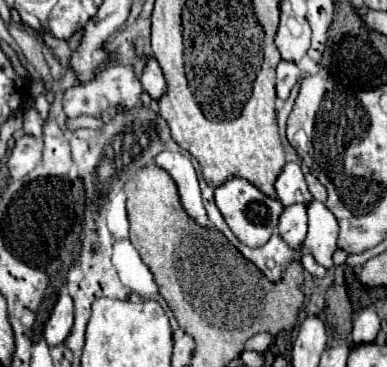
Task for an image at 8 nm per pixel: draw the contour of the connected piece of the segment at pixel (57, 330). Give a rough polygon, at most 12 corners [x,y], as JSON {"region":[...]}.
{"region":[[66,289],[44,327],[50,347],[72,331],[74,305]]}

